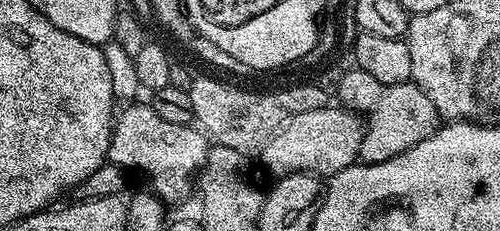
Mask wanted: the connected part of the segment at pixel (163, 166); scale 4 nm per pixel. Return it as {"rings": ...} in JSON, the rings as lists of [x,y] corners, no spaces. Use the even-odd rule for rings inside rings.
{"rings":[[[129,103],[116,114],[113,134],[109,140],[108,160],[121,169],[149,176],[152,192],[156,193],[166,206],[173,207],[189,192],[194,192],[195,178],[202,168],[202,134],[193,125],[167,123],[154,111],[152,104]]]}

